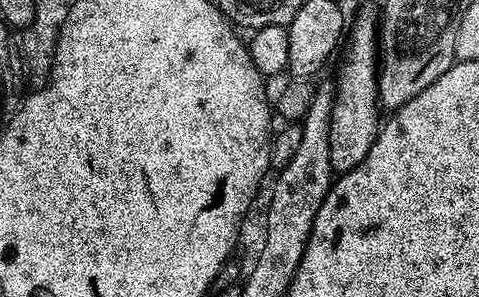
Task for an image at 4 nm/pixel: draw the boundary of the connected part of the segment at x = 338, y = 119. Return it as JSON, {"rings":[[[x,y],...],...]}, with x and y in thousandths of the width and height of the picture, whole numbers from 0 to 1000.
{"rings":[[[745,57],[741,84],[735,94],[731,84],[720,162],[722,148],[724,192],[718,195],[716,219],[708,229],[708,283],[697,286],[699,354],[691,374],[691,434],[687,438],[687,532],[693,569],[708,586],[737,572],[737,559],[762,545],[762,519],[770,519],[770,505],[779,505],[779,478],[791,461],[795,354],[791,347],[791,141],[785,57]]]}

